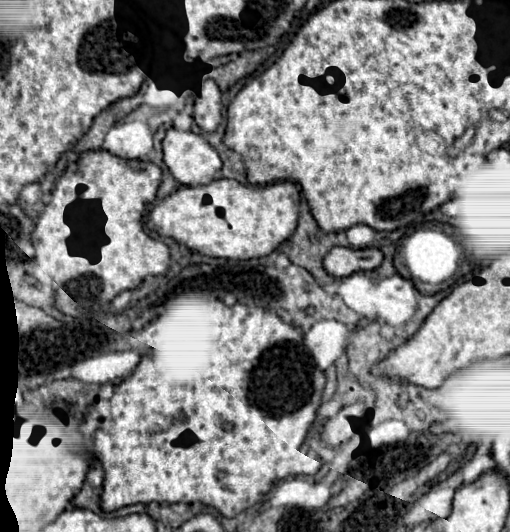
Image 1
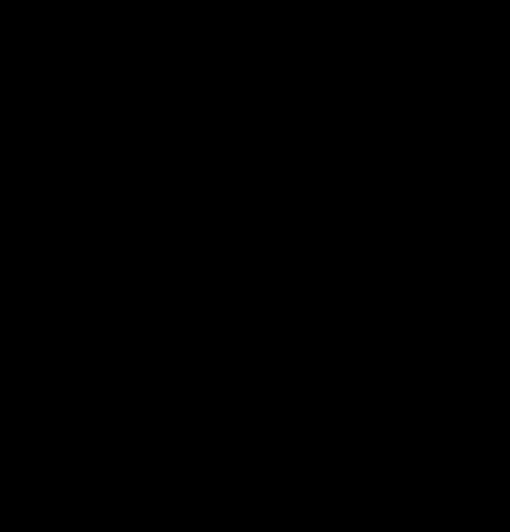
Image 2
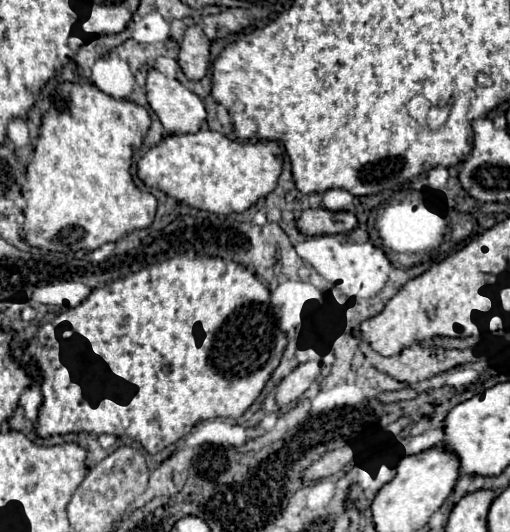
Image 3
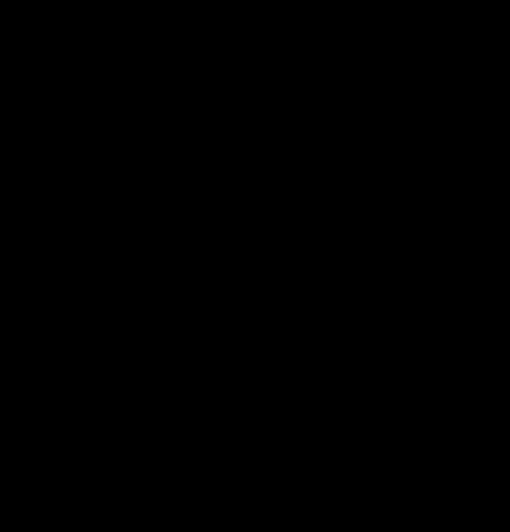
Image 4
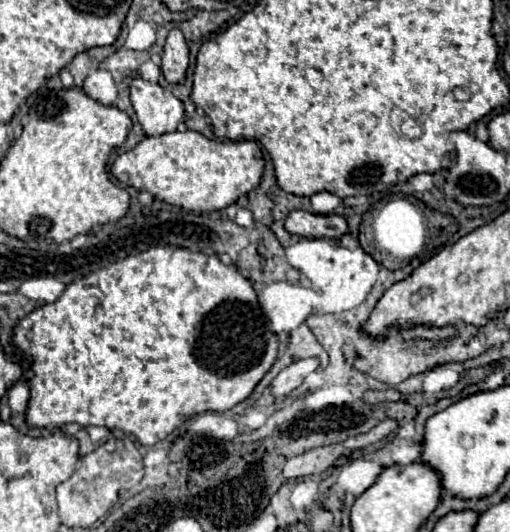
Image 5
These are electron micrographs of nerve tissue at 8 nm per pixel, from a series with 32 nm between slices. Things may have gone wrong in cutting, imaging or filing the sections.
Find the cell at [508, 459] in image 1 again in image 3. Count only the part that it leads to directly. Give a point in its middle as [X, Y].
[490, 430]

